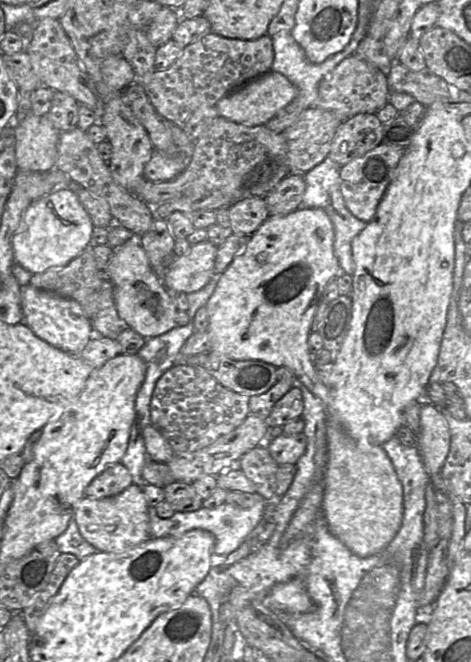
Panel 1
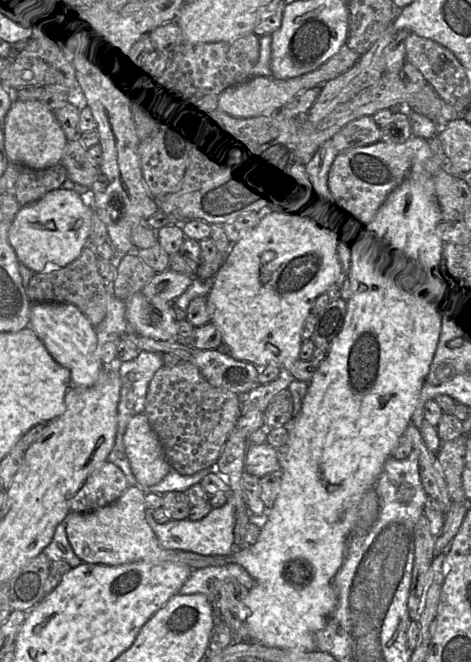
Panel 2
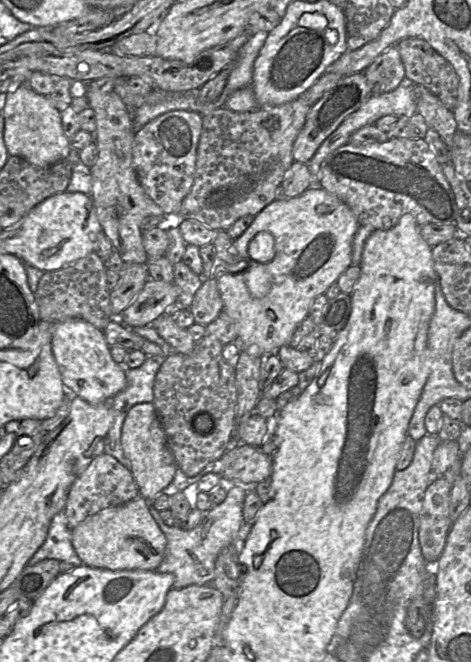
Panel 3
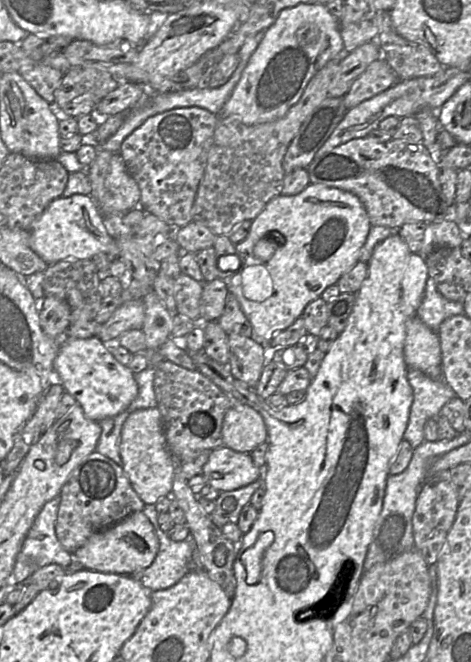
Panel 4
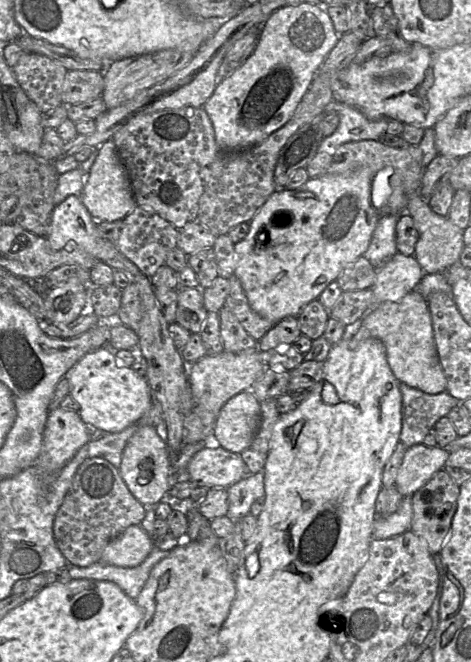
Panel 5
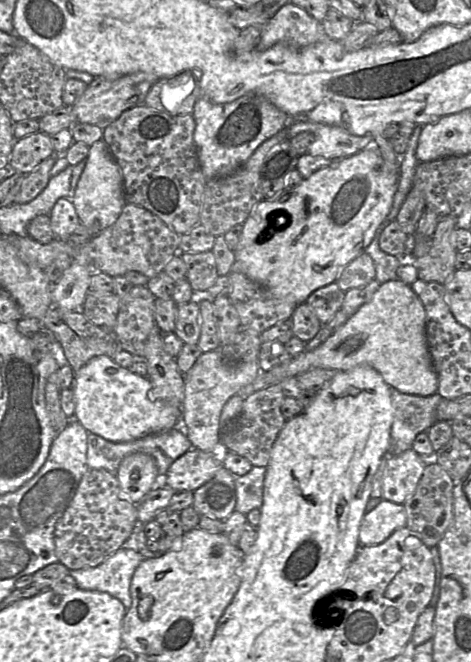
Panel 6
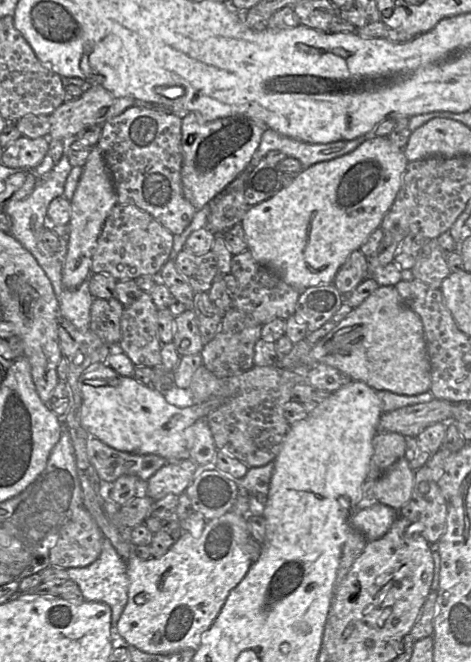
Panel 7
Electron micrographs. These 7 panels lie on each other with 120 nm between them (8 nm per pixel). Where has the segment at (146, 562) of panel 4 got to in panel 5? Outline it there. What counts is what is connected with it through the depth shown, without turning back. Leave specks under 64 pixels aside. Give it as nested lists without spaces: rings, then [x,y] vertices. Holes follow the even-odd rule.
[[[131,525],[104,549],[100,563],[132,568],[140,565],[153,549],[153,543],[141,525]]]

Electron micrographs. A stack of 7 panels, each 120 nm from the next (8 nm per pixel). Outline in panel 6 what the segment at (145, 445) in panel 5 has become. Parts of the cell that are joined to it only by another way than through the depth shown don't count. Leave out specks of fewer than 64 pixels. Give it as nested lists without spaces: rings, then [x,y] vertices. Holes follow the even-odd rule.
[[[134,453],[126,456],[120,463],[117,479],[129,500],[136,503],[152,489],[158,475],[152,456]]]

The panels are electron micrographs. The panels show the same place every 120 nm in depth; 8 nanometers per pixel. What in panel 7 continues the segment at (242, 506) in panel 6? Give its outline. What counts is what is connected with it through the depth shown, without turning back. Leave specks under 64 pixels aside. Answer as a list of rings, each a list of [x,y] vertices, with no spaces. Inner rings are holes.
[[[274,461],[260,467],[250,467],[246,475],[238,482],[249,500],[249,517],[262,516],[265,510],[270,481],[274,470]]]

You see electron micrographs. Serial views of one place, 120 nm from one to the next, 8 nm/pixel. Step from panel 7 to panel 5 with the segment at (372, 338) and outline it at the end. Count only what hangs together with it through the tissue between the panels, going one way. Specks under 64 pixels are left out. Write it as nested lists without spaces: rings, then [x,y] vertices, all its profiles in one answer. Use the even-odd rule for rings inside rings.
[[[413,290],[397,301],[376,305],[360,319],[355,339],[379,339],[386,351],[387,362],[400,383],[427,394],[446,392],[447,381],[435,346],[431,315],[427,301]]]

